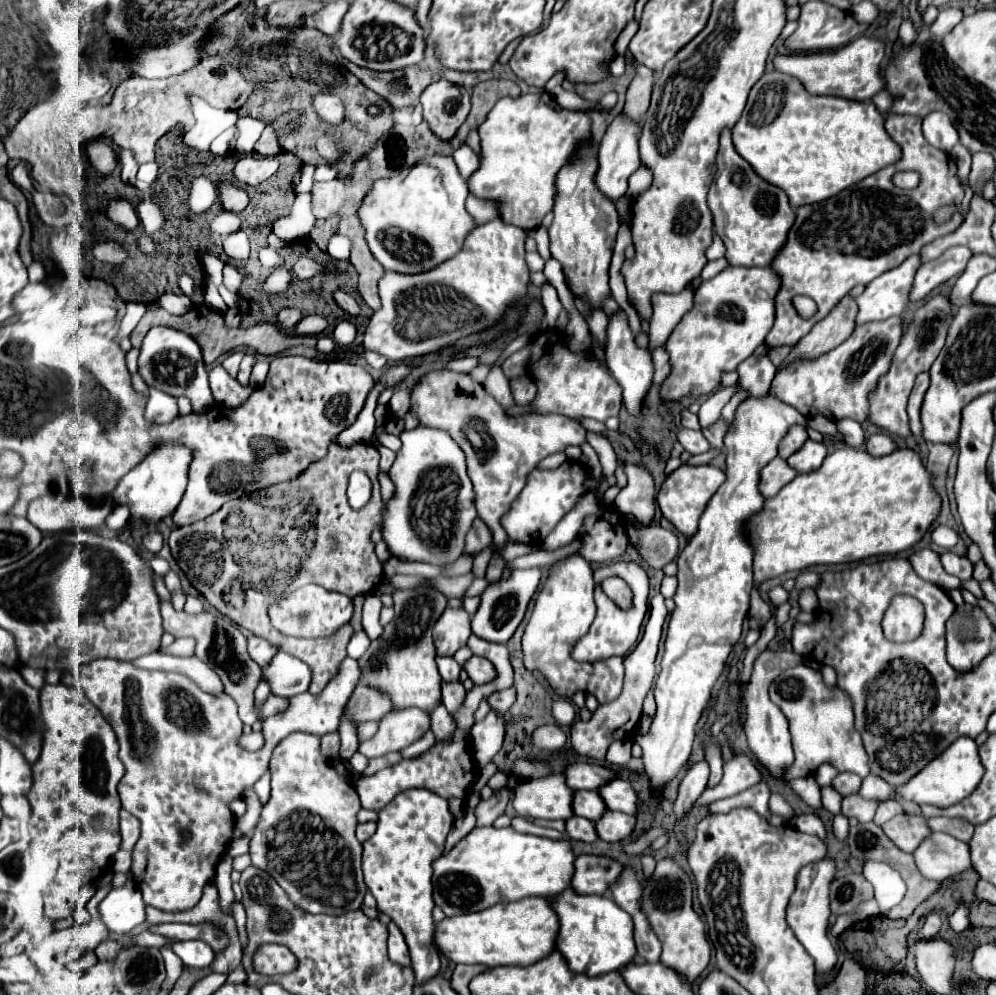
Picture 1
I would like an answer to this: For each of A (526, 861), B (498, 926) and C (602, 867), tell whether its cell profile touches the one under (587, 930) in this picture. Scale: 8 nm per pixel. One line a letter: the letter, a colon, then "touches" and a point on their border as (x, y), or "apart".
A: touches (561, 892)
B: touches (558, 922)
C: touches (587, 894)

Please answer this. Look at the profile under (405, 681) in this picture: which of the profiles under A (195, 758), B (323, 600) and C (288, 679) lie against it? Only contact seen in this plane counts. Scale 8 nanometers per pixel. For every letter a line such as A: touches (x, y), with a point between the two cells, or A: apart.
A: touches (360, 672)
B: apart
C: apart

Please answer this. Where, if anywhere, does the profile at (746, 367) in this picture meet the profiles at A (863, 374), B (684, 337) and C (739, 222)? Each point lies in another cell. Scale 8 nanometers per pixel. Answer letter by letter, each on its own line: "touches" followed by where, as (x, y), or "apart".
A: touches (771, 382)
B: touches (743, 360)
C: apart

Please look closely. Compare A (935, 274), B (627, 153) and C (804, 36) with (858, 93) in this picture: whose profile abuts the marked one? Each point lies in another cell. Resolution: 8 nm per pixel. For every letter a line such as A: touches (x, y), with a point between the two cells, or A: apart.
A: apart
B: apart
C: touches (828, 50)

